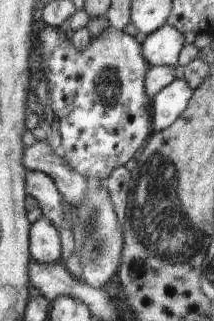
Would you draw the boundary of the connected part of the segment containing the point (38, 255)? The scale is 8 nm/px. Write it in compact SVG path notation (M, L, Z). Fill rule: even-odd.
M44 216L33 223L31 241L33 262L63 263L60 233Z

